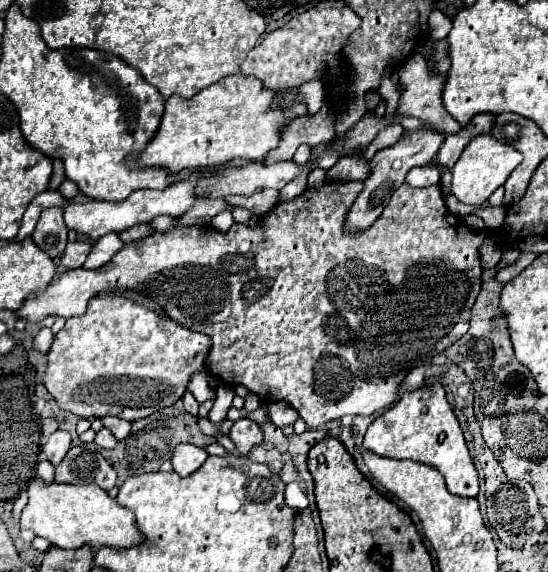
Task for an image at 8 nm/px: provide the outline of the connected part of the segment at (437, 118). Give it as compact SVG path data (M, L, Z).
M413 53L405 65L399 69L399 81L405 85L405 91L403 95L399 97L399 107L397 107L397 113L407 117L403 123L400 123L404 129L413 131L418 129L421 125L421 121L427 121L431 123L437 131L445 133L445 135L451 135L451 133L457 133L461 129L461 125L445 111L443 103L441 103L441 87L445 87L445 73L443 75L429 75L427 71L427 65L425 65L425 59L419 55L419 53Z

